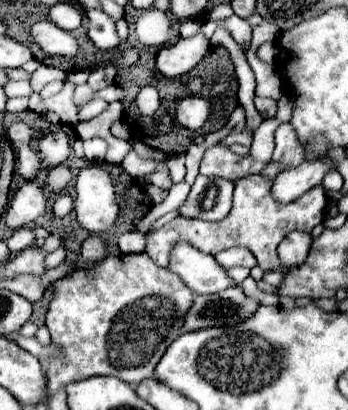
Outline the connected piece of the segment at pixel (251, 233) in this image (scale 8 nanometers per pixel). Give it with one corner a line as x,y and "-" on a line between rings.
248,174
248,176
238,178
236,188
234,188
234,202
232,202
230,216
226,216
220,222
204,222
198,218
178,216
172,222
164,224
160,230
150,232
146,236
146,252
152,256
156,266
166,268
172,248
180,242
188,242
190,246
198,248
200,252
212,254
212,256
216,256
218,252
232,248
232,246
244,246
244,248
252,250
252,254
258,260
258,266
264,272
280,268
280,260
276,258
276,246
280,244
280,240
286,234
290,234
292,230
312,232
314,226
324,222
324,214
326,214
329,201
324,188
314,186
312,190
308,190
298,200
282,204
282,202
274,200
272,184
274,184
272,180
268,180
260,174

